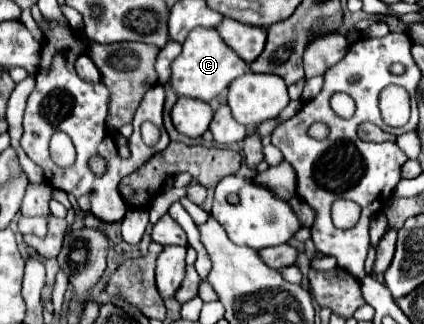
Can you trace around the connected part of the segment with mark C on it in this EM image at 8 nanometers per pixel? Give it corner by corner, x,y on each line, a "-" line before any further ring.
193,29
189,37
183,43
181,55
171,63
171,77
169,85
179,97
189,99
201,99
209,103
213,97
217,97
233,79
241,77
245,73
245,61
239,59
239,55
229,49
219,33
215,29

